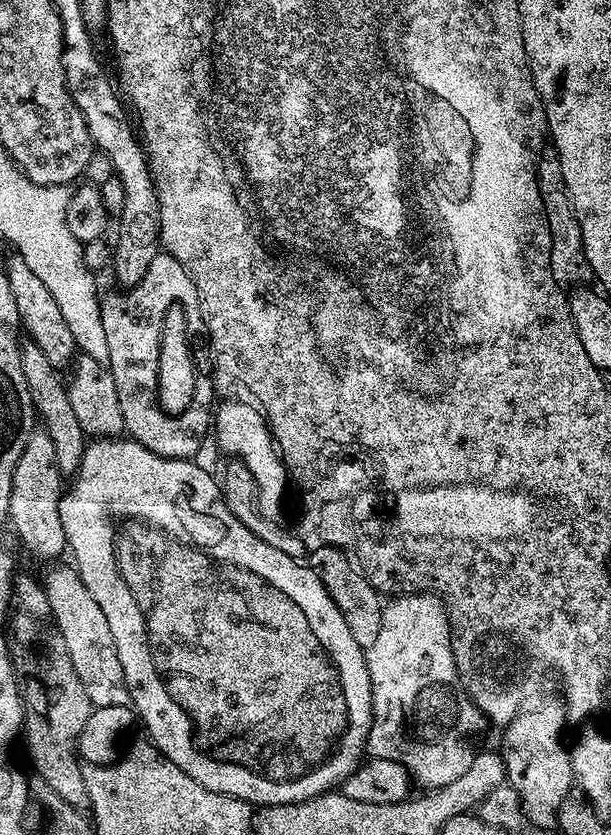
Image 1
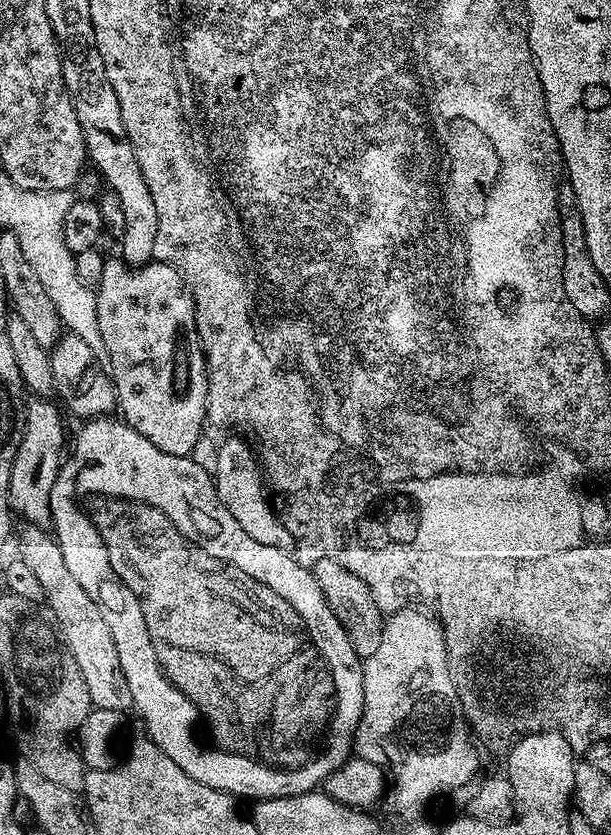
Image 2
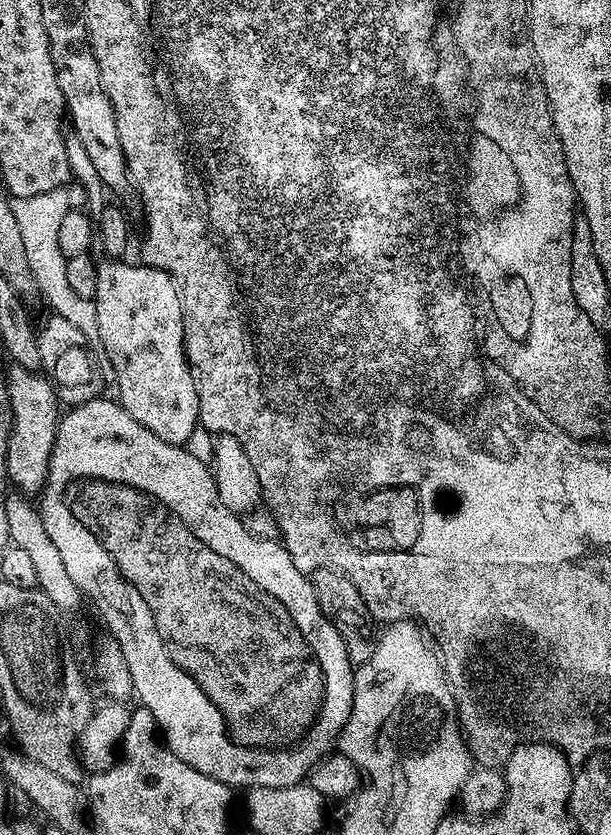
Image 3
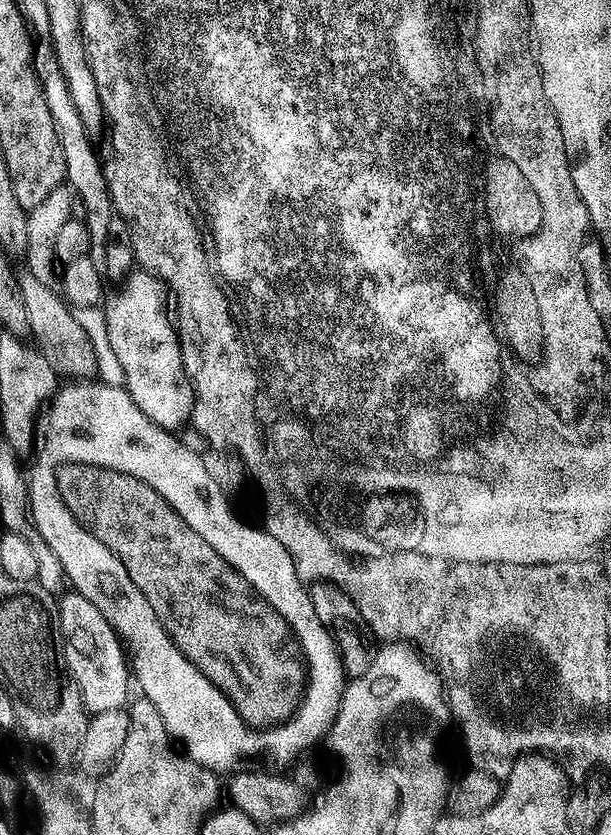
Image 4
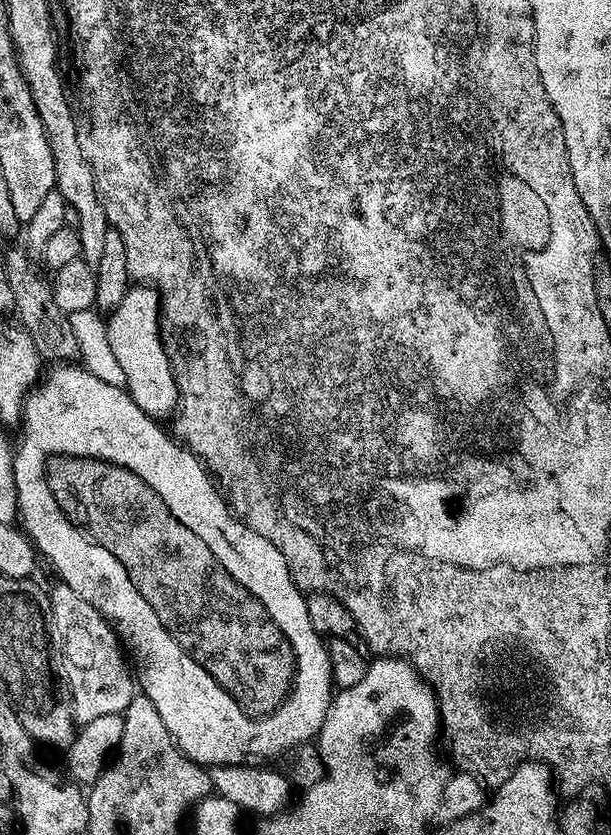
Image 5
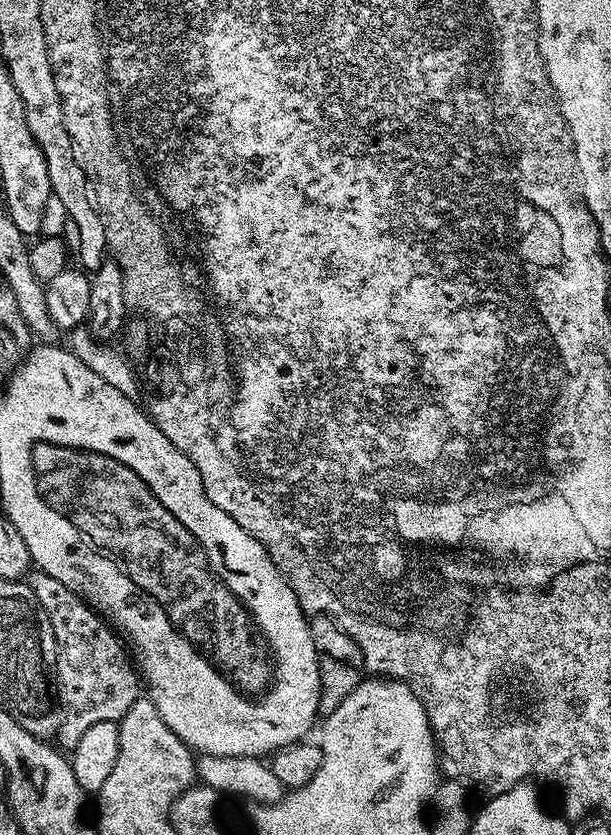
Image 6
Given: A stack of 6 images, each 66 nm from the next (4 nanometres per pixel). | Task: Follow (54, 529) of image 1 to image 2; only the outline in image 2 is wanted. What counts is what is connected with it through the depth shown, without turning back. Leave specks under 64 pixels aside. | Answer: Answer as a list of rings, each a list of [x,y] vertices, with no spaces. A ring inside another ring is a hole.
[[[32,398],[25,403],[24,433],[18,446],[18,454],[14,454],[14,466],[10,470],[8,487],[8,506],[13,513],[21,521],[41,526],[47,525],[52,518],[50,490],[60,473],[62,453],[66,448],[64,424],[60,418],[61,409],[55,403],[52,405],[52,402],[48,398]]]

